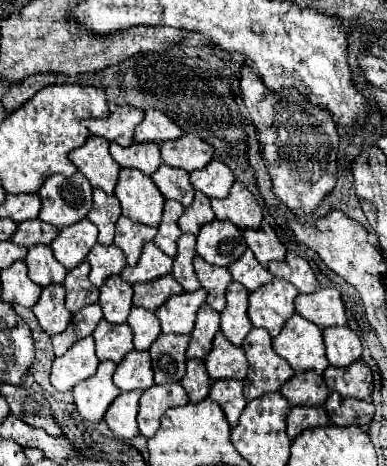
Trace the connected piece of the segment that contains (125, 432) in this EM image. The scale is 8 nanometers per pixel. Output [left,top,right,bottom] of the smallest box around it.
[104,391,142,439]

